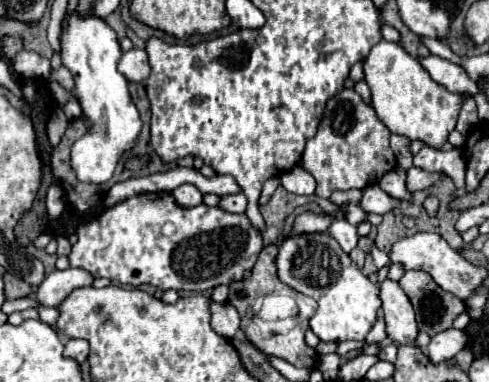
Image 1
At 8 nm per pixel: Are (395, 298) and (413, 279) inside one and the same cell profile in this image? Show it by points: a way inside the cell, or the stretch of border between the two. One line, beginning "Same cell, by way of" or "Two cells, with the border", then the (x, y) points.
Two cells, with the border (399, 281), (401, 289), (404, 289), (406, 296), (408, 296), (409, 301), (412, 303), (413, 309), (415, 310), (415, 319), (417, 322), (419, 332)

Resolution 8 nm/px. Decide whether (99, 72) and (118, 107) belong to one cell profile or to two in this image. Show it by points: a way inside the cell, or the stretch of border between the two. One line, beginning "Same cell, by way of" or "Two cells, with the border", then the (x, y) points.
Same cell, by way of (112, 90)

